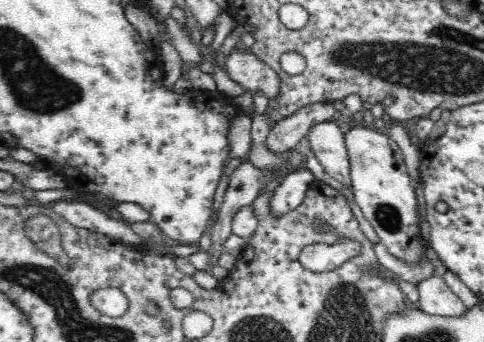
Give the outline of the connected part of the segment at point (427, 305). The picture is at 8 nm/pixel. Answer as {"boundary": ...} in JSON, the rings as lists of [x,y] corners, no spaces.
{"boundary":[[[427,246],[426,254],[432,261],[436,272],[433,277],[420,281],[417,285],[419,292],[418,307],[425,313],[443,317],[459,317],[466,307],[461,299],[445,284],[443,274],[446,268],[433,249]]]}

